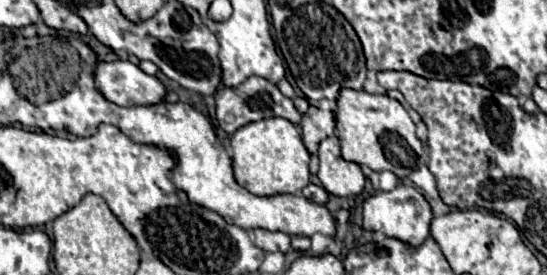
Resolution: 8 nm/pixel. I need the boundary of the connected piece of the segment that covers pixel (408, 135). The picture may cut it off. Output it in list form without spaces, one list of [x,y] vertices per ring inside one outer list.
[[[342,88],[336,100],[336,136],[344,160],[360,166],[366,164],[372,170],[392,170],[400,178],[408,176],[416,166],[416,158],[422,156],[422,142],[416,138],[414,122],[404,106],[388,94],[368,94],[364,90]]]

